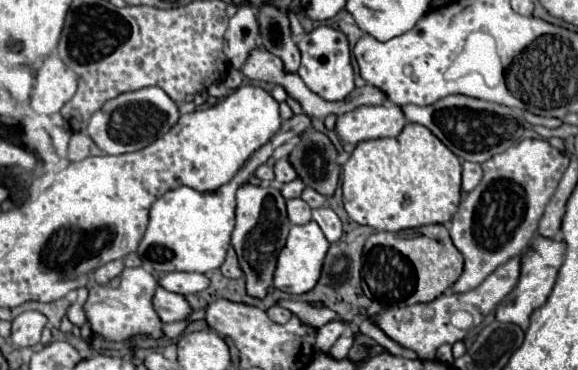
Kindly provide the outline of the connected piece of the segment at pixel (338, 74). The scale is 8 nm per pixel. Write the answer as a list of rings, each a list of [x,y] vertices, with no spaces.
[[[318,26],[298,40],[298,50],[302,54],[302,64],[298,68],[298,74],[312,92],[322,96],[324,100],[336,102],[336,100],[344,100],[354,90],[350,46],[348,46],[348,38],[340,30],[334,30],[332,26]]]

